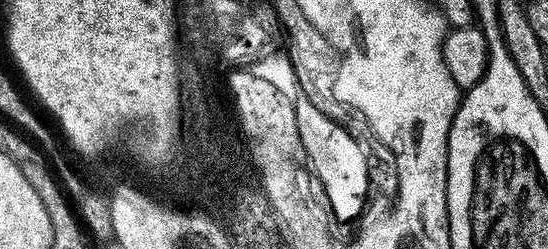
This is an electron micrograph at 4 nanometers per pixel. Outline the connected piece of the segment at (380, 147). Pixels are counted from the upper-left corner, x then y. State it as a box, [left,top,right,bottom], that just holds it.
[317,104,403,232]

